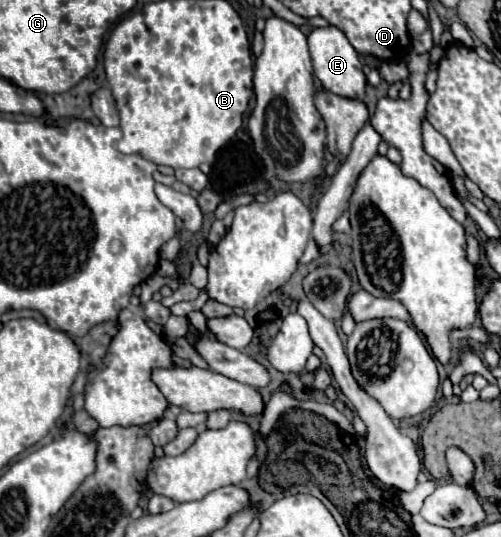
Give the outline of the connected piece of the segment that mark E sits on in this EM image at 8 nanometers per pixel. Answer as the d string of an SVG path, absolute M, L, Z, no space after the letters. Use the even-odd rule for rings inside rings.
M325 27L325 29L313 29L307 37L309 41L309 51L313 57L313 67L315 67L315 75L321 81L321 85L341 97L347 99L363 99L365 97L365 87L367 87L367 79L363 75L363 65L359 61L357 51L351 47L351 43L347 41L345 33L339 31L337 27Z

